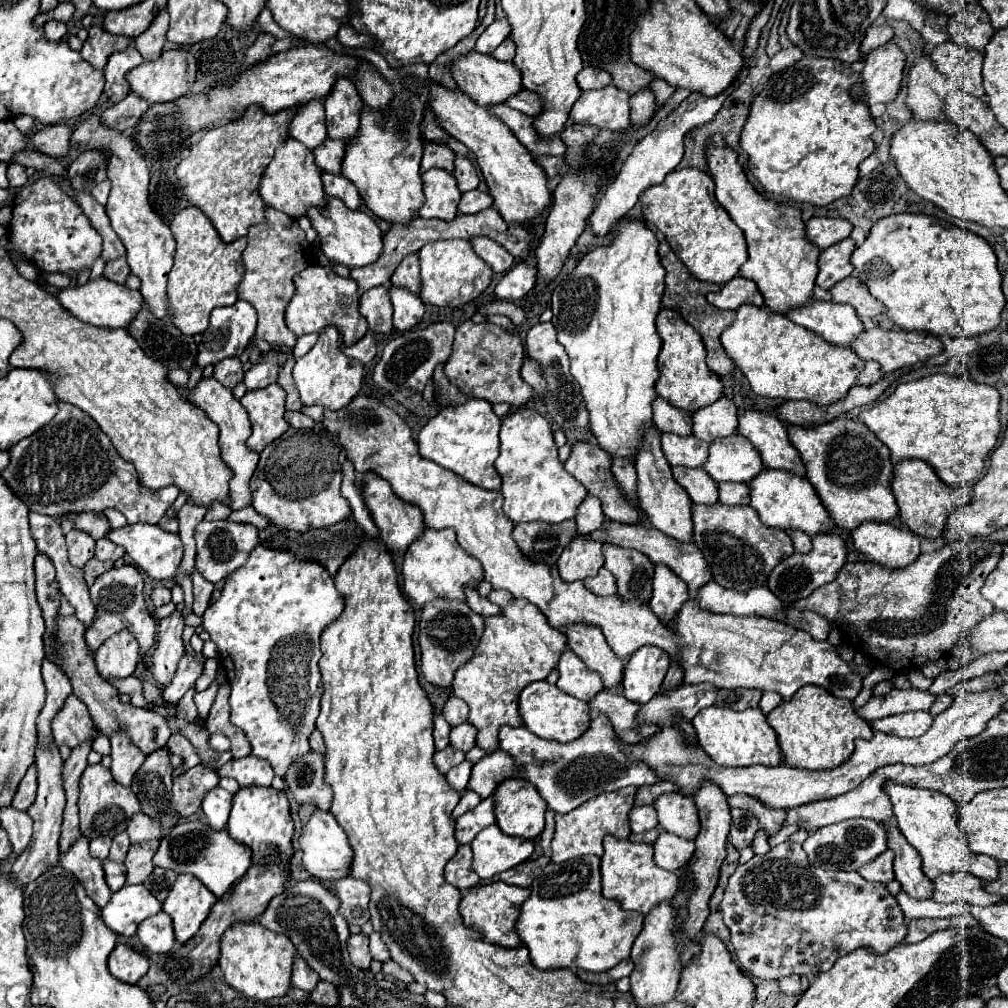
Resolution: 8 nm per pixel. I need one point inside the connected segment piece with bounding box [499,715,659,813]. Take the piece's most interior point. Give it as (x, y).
(571, 774)

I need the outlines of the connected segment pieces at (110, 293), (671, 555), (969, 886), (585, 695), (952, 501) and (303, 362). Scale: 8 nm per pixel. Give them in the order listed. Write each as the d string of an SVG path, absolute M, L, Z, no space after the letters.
M97 277L97 279L89 279L85 285L71 285L61 289L55 299L63 305L63 309L67 309L73 317L91 323L95 327L127 327L127 323L135 317L135 313L141 309L143 305L143 297L139 291L129 289L127 285L115 283L107 277Z
M611 521L611 523L601 525L601 529L597 529L595 533L589 533L587 537L595 539L595 541L601 541L601 543L609 541L609 543L615 543L615 545L621 545L621 547L637 549L637 551L645 553L653 563L667 565L671 571L675 571L675 575L679 575L687 583L689 593L697 593L703 585L707 585L711 581L709 565L703 559L703 553L699 551L699 547L695 543L691 543L691 541L689 543L675 541L669 535L661 533L659 529L655 529L651 525L623 525L623 523L613 523Z
M943 873L933 879L931 899L937 903L967 901L971 905L991 905L999 903L999 895L991 895L983 889L981 879L971 873Z
M565 649L561 653L557 671L559 671L557 687L581 701L589 701L595 693L599 693L603 689L601 677L597 677L593 671L589 671L571 649Z
M903 461L895 465L893 473L893 493L897 497L901 523L919 537L941 537L947 529L949 515L971 501L971 491L967 487L947 487L935 477L935 471L923 461Z
M327 327L315 347L297 359L293 367L293 381L301 393L303 405L321 405L325 409L337 411L345 407L363 385L363 365L355 359L347 359L339 349L339 331L335 327Z

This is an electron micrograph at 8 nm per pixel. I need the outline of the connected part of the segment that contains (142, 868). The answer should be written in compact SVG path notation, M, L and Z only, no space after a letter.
M143 841L133 843L125 857L127 867L127 883L143 883L153 871L153 855L159 847L159 841Z

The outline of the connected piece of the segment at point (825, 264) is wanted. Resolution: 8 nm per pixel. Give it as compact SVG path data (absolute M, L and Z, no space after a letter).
M847 237L847 239L843 239L843 241L821 251L819 275L817 275L817 285L821 289L831 289L837 281L851 275L851 271L853 271L851 253L853 253L853 249L855 249L853 239Z

